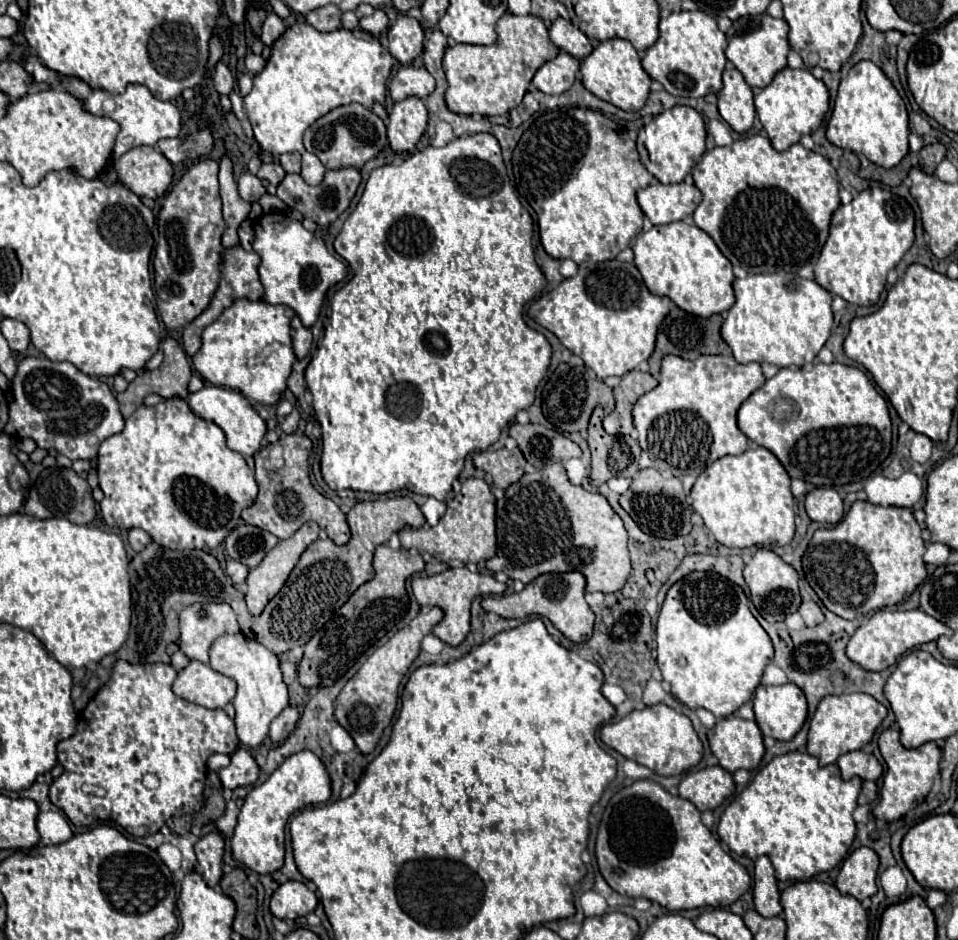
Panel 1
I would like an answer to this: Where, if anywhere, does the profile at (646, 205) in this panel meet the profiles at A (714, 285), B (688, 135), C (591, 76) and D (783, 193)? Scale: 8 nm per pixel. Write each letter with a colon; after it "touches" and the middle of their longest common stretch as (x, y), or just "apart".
A: touches (670, 222)
B: touches (669, 183)
C: apart
D: touches (699, 201)

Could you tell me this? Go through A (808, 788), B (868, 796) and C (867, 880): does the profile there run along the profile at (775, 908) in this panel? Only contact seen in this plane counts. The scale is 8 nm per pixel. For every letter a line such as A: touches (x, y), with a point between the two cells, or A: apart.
A: touches (771, 864)
B: apart
C: apart

